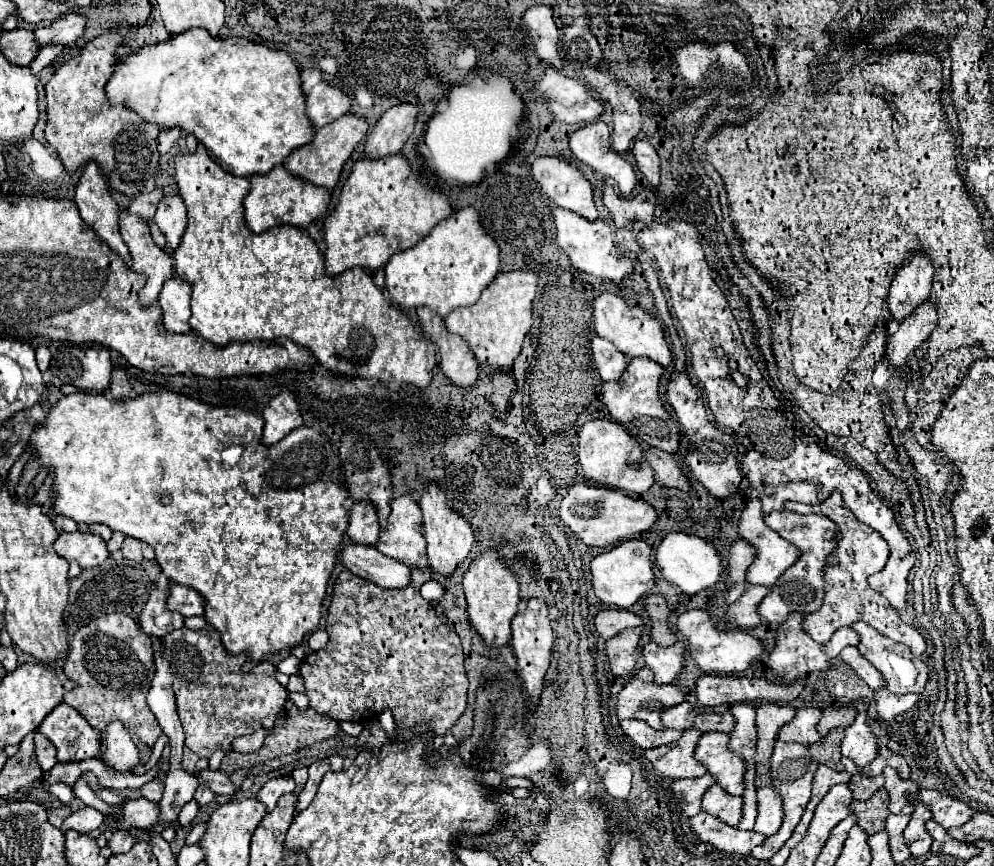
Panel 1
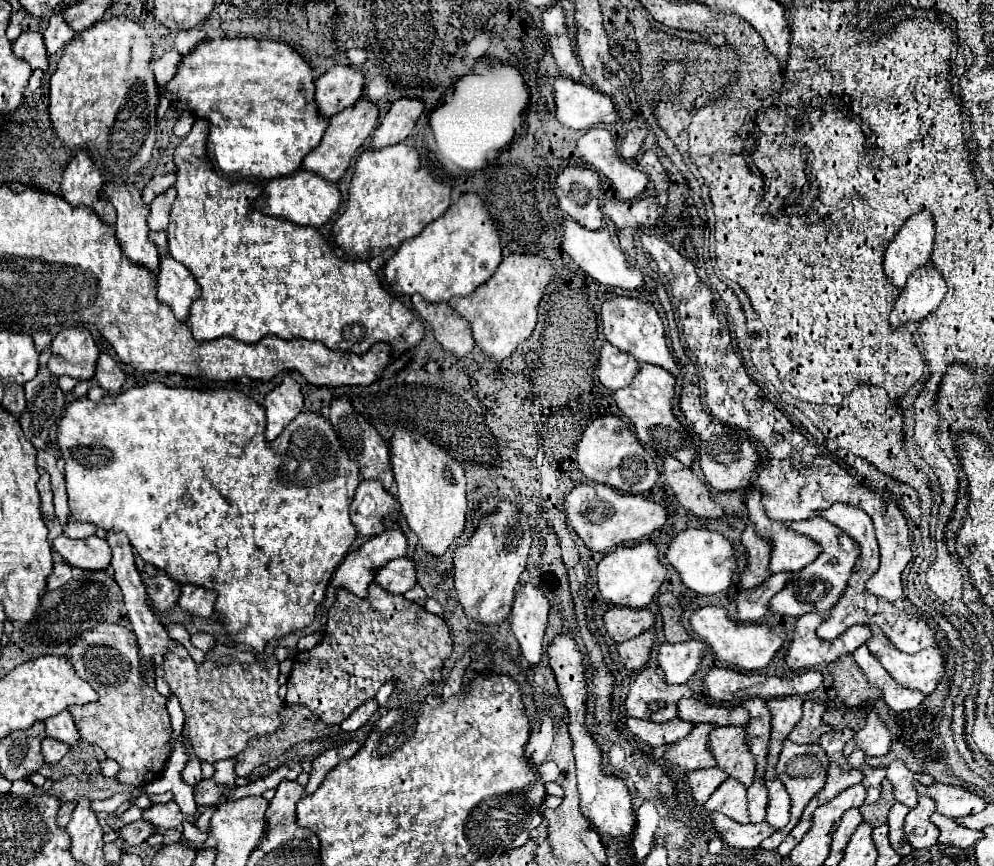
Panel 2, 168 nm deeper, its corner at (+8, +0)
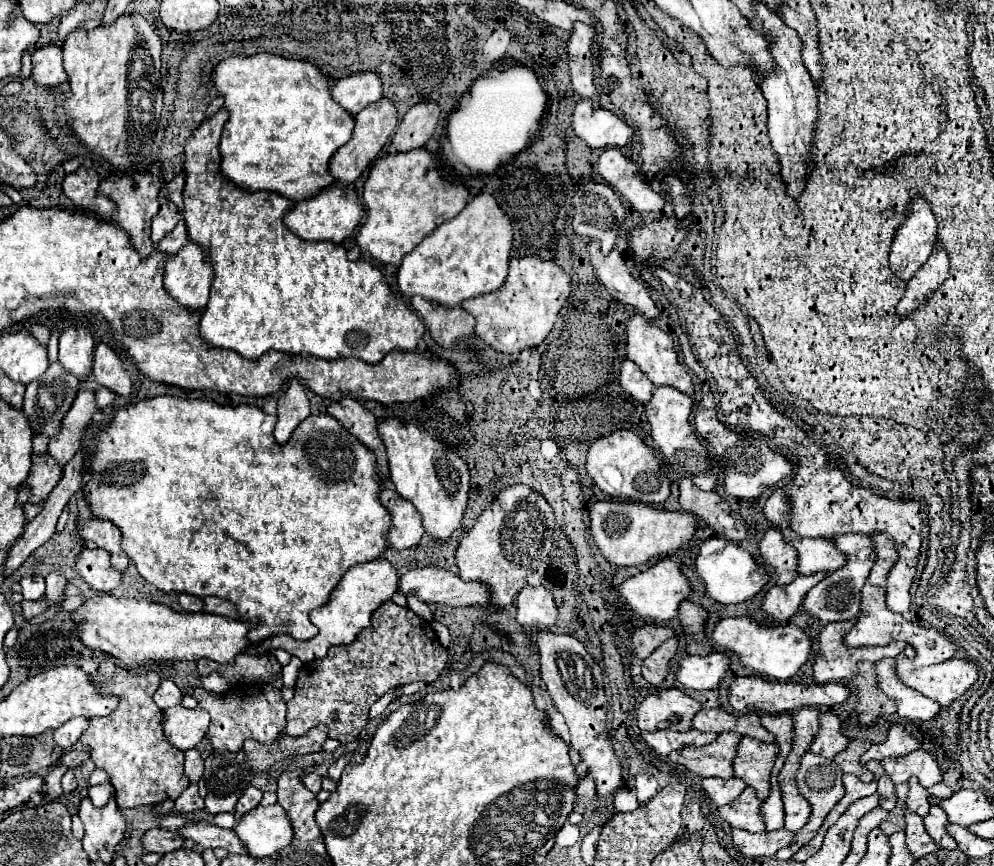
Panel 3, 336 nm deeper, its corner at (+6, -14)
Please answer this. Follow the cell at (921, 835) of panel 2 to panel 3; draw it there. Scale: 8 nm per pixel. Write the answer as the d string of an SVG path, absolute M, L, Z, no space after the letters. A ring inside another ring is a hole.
M930 806L930 812L928 816L924 818L924 826L926 826L926 832L930 834L930 838L936 842L938 848L946 848L946 850L954 850L956 848L956 842L944 832L948 820L946 820L946 814L942 808L938 806Z

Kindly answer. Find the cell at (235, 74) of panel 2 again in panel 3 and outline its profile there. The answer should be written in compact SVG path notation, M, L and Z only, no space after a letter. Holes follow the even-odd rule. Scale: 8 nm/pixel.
M274 54L230 56L212 70L210 80L216 92L224 98L224 108L228 110L228 120L220 140L220 172L226 180L248 192L270 190L294 202L314 196L332 184L328 162L332 154L350 140L354 118L344 114L332 100L326 76L322 76L314 64Z

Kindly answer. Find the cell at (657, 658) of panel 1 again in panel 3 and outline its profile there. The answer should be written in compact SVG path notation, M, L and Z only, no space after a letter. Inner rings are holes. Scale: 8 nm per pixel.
M714 652L708 656L684 656L676 670L676 682L692 690L716 688L728 672L728 656Z

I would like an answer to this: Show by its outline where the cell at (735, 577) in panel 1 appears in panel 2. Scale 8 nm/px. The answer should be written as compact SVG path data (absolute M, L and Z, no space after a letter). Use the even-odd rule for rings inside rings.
M746 526L744 534L742 534L742 544L748 552L748 568L742 574L742 588L756 588L760 582L764 582L766 578L770 578L770 542L766 542L764 538L758 538L754 526Z

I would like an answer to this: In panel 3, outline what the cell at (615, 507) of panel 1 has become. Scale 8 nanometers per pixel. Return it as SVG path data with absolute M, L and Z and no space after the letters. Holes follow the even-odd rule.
M594 502L588 512L594 544L614 566L638 566L654 556L668 554L688 542L696 528L696 518L686 512L668 512L636 502Z

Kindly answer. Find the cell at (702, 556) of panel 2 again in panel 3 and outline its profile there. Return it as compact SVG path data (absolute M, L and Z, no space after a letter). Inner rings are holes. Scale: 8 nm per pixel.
M720 536L710 538L700 546L696 562L694 562L694 570L700 576L700 580L706 588L706 594L718 604L744 602L744 600L752 598L756 592L760 592L768 580L768 572L764 568L760 570L756 566L754 558L744 548L740 548L738 544L734 544L726 538L720 538Z

